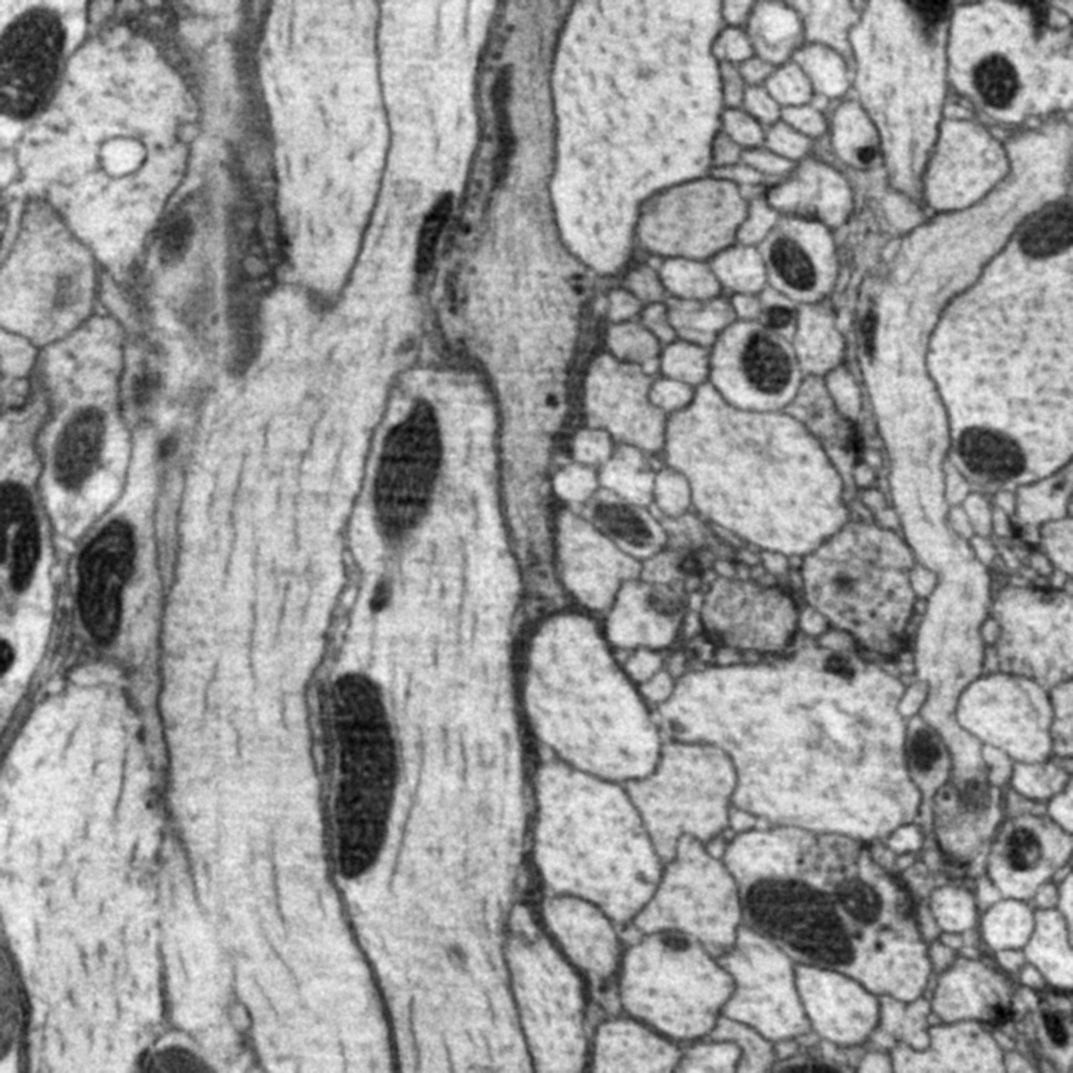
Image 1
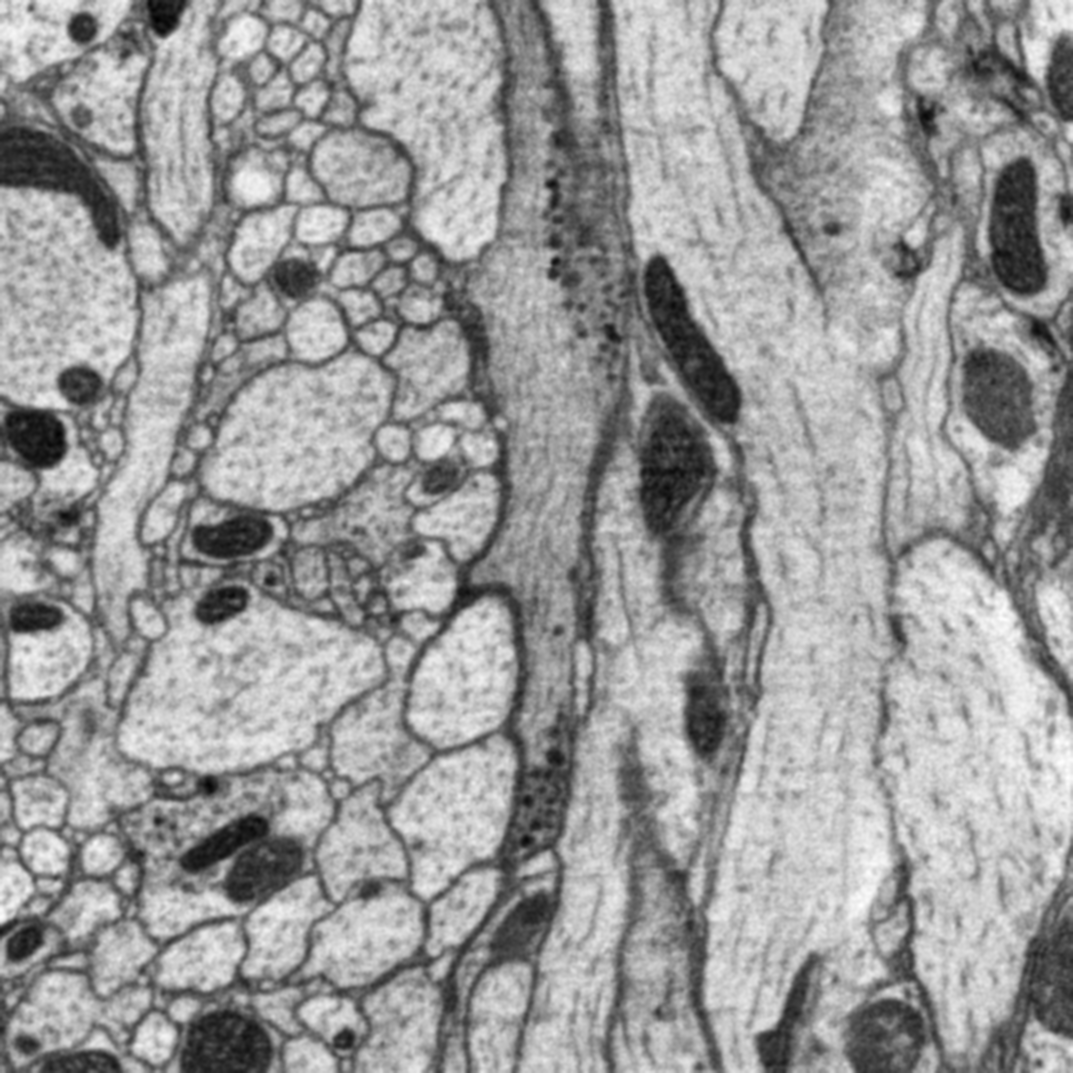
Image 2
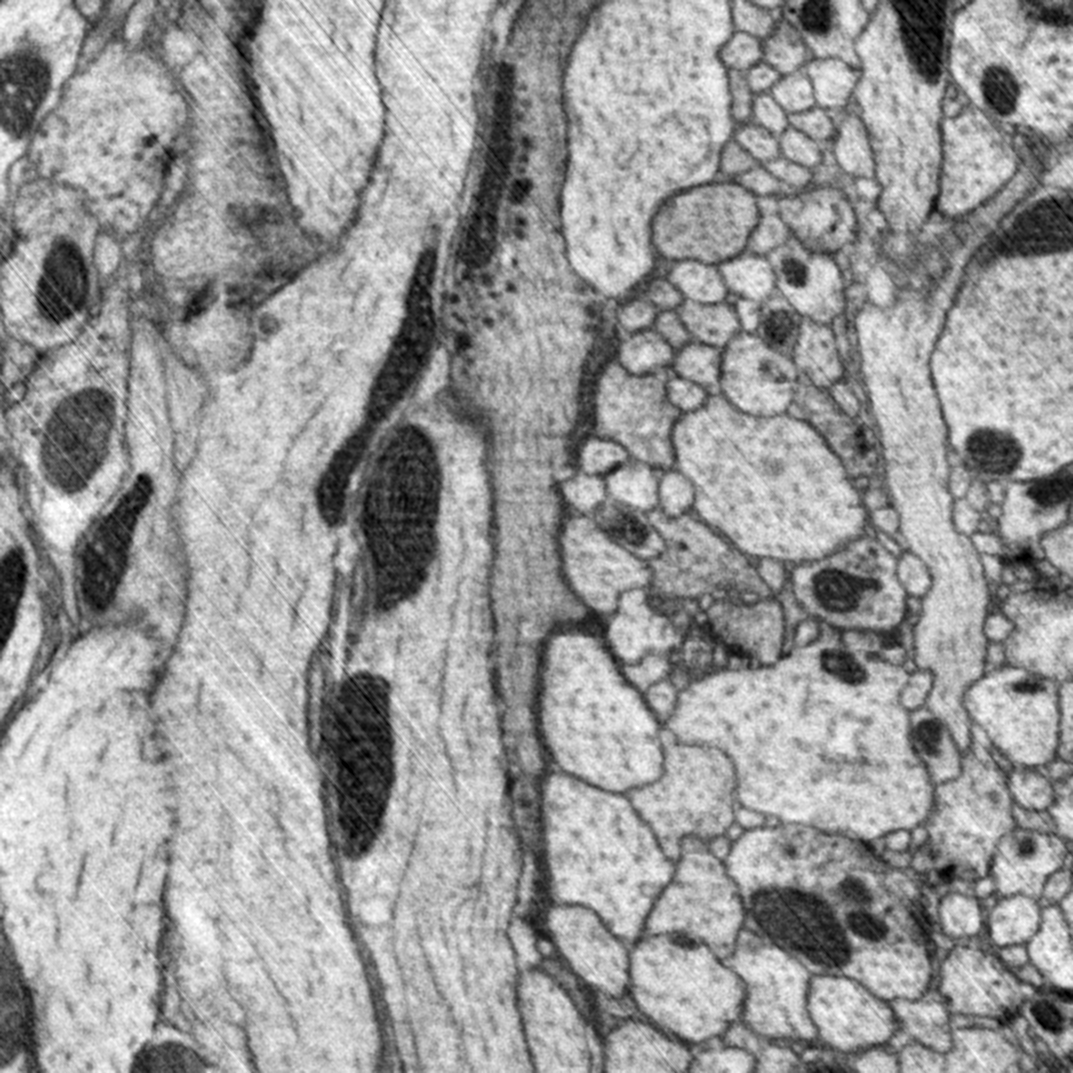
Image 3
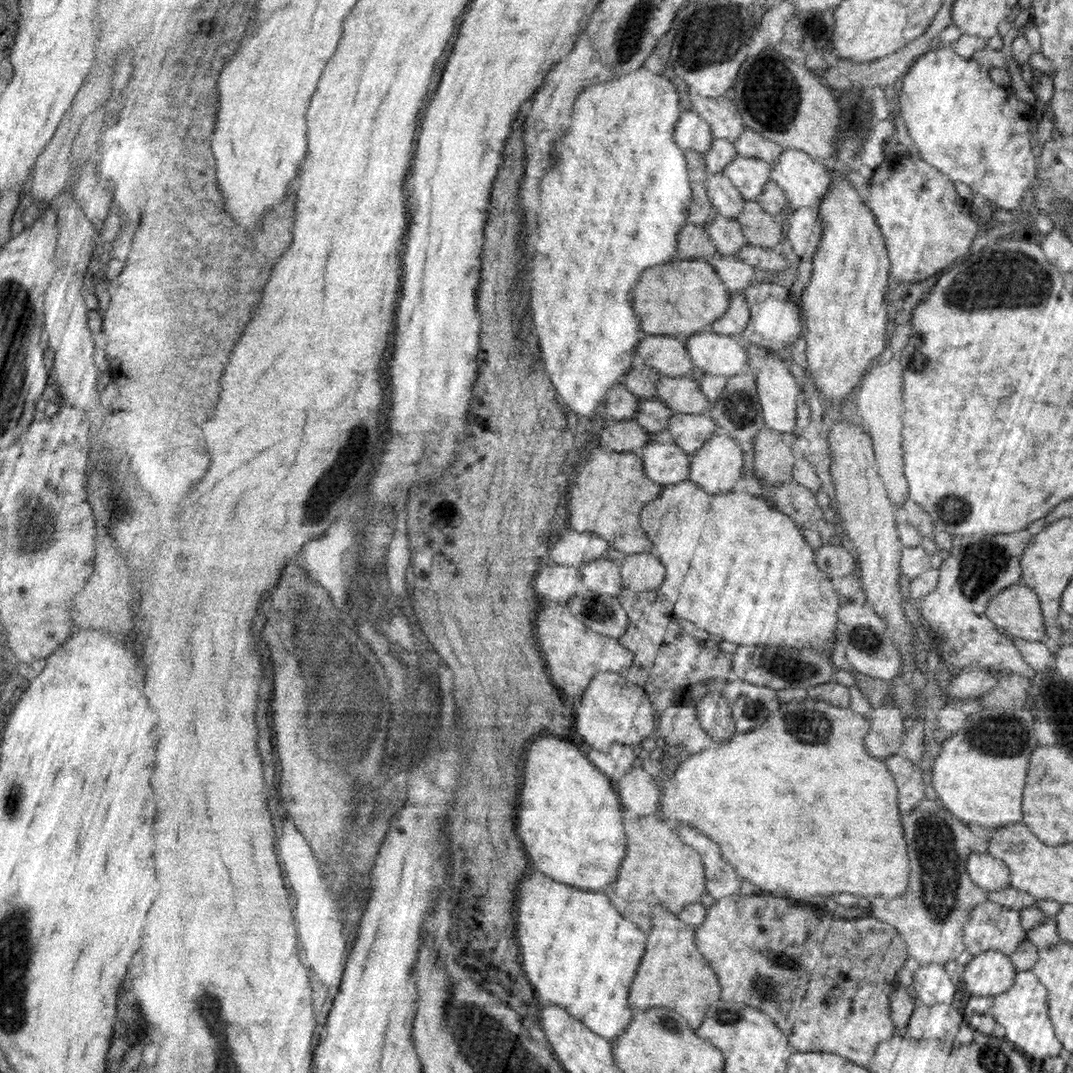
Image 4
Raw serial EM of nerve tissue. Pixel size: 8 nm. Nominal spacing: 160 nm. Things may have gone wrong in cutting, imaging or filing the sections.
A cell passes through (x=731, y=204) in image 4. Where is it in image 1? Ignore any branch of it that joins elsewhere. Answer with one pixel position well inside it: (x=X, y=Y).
(x=764, y=107)

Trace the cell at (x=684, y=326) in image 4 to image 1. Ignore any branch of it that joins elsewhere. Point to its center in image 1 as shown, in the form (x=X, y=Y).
(x=701, y=219)

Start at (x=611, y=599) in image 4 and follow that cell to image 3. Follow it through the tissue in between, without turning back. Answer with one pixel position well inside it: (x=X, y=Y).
(x=631, y=528)

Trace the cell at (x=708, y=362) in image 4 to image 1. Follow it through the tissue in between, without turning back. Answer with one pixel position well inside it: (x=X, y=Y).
(x=741, y=267)

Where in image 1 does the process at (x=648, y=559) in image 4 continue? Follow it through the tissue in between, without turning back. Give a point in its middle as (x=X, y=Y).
(x=674, y=494)

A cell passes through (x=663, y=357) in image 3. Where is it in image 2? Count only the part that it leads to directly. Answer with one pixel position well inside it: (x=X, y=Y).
(x=416, y=304)

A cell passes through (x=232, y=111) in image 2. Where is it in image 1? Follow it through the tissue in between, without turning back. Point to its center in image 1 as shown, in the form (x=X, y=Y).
(x=857, y=141)

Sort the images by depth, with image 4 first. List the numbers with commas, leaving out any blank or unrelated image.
4, 2, 3, 1

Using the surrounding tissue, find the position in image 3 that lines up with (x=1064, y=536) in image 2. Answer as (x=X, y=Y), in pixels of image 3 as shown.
(x=8, y=575)

